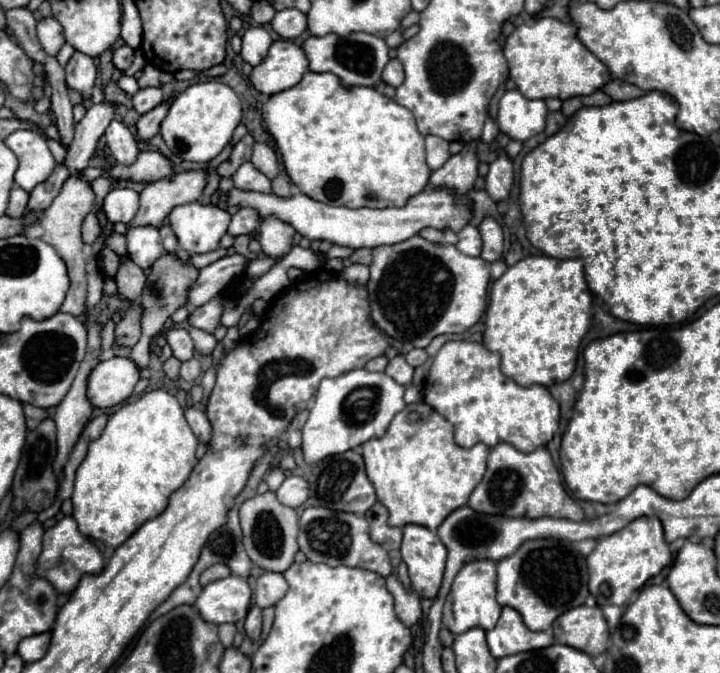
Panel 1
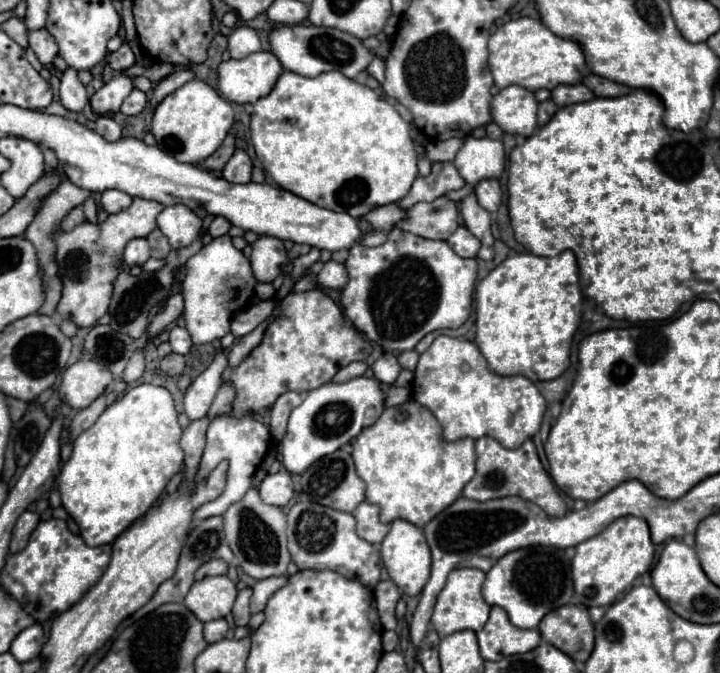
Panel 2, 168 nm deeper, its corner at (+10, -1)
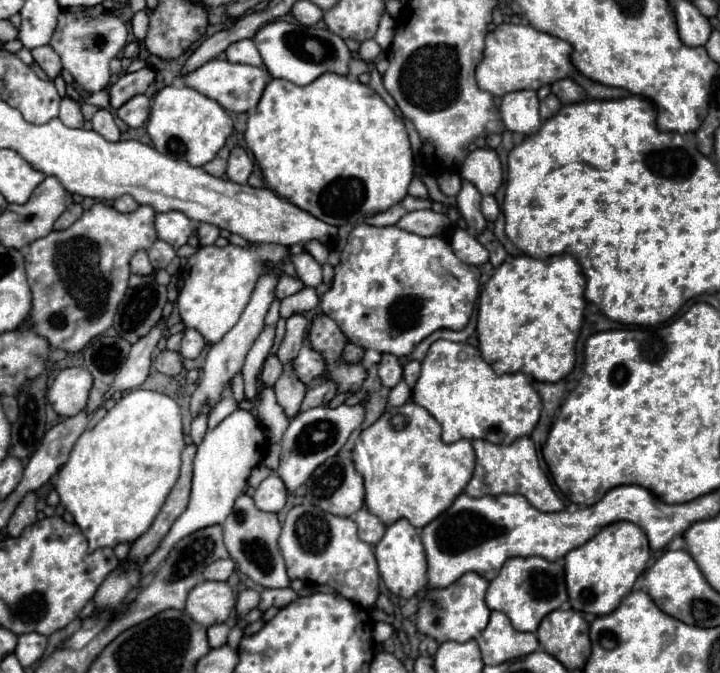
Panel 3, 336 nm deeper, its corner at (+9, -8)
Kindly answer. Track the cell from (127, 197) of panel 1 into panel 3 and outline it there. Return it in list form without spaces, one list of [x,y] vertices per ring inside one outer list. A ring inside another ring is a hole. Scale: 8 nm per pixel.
[[[121,196],[121,198],[113,200],[113,208],[115,208],[117,212],[133,212],[133,210],[139,208],[139,204],[137,204],[131,196]]]

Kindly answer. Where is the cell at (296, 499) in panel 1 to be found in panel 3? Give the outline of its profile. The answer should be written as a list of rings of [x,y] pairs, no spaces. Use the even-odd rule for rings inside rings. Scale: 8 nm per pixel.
[[[271,474],[259,484],[253,500],[263,512],[279,512],[287,502],[287,488],[277,474]]]

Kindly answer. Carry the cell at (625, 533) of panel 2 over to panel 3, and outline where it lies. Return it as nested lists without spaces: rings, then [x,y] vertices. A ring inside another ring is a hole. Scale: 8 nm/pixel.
[[[613,522],[605,526],[587,544],[571,550],[565,556],[565,580],[571,608],[589,614],[609,614],[623,596],[633,590],[635,580],[647,570],[649,542],[645,532],[633,522]]]

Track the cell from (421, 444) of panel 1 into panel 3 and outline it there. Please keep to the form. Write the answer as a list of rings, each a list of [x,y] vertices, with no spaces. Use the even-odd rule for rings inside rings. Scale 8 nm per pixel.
[[[407,402],[399,408],[385,410],[375,424],[359,434],[353,448],[353,464],[365,480],[365,506],[369,512],[373,512],[385,526],[391,526],[399,518],[407,518],[415,528],[423,528],[443,514],[465,490],[473,476],[475,452],[469,440],[445,444],[441,440],[441,426],[437,420],[433,420],[433,416],[429,416],[429,412],[425,412],[419,404]]]

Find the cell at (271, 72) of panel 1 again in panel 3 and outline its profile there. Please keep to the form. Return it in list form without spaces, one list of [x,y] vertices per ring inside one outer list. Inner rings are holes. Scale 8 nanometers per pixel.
[[[211,60],[209,64],[201,66],[199,70],[191,72],[189,76],[181,78],[183,84],[197,88],[201,94],[209,96],[211,100],[219,102],[227,112],[249,112],[257,106],[261,92],[265,90],[267,82],[271,80],[271,74],[265,66],[249,66],[249,64],[233,64],[227,60]]]

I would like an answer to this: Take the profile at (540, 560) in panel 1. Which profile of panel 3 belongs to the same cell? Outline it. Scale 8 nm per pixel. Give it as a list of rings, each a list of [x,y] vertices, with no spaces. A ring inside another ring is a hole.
[[[509,558],[499,574],[489,582],[485,604],[489,610],[499,610],[509,616],[519,632],[535,632],[541,620],[567,602],[565,560],[549,562],[545,558]]]

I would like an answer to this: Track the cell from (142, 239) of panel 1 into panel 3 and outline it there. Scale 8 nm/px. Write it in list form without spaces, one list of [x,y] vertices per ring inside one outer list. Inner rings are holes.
[[[139,250],[139,252],[131,258],[131,272],[133,272],[133,274],[141,274],[141,276],[153,272],[153,266],[151,266],[149,256],[147,256],[145,250]]]

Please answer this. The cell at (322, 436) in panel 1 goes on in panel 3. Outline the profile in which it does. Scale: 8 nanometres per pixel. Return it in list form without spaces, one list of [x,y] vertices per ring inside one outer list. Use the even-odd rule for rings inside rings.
[[[323,404],[323,406],[311,408],[311,410],[299,412],[295,418],[291,418],[289,428],[285,430],[283,440],[281,440],[283,450],[281,450],[281,464],[277,470],[277,474],[281,476],[281,480],[285,482],[289,492],[303,486],[305,480],[313,474],[313,470],[317,466],[321,466],[327,458],[335,456],[343,448],[343,444],[347,442],[351,432],[363,424],[363,420],[365,420],[363,404],[355,404],[355,406],[339,404],[337,408]]]

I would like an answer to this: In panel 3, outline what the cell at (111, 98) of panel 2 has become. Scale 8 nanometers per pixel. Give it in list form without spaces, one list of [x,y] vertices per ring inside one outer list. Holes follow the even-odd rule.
[[[143,68],[133,74],[123,74],[115,84],[109,86],[109,104],[113,108],[121,108],[129,98],[143,94],[153,80],[155,80],[153,68]]]

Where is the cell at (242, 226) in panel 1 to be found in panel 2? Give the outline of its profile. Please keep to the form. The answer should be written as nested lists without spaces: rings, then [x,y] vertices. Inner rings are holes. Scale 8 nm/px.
[[[214,217],[214,221],[208,227],[208,233],[212,237],[222,237],[222,235],[228,233],[228,229],[230,229],[230,223],[224,217]]]

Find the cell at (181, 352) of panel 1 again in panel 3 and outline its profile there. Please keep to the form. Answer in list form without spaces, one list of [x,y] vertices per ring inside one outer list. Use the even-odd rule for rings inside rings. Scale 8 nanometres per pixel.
[[[185,330],[179,354],[183,358],[197,358],[199,352],[203,350],[203,346],[205,346],[205,340],[203,340],[203,336],[197,330]]]

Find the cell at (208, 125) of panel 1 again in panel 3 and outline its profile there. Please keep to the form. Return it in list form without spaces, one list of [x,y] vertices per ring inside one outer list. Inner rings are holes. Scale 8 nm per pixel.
[[[165,86],[151,106],[151,116],[147,122],[147,134],[151,136],[155,150],[189,162],[191,166],[203,166],[217,156],[233,132],[231,116],[211,98],[189,86]]]

